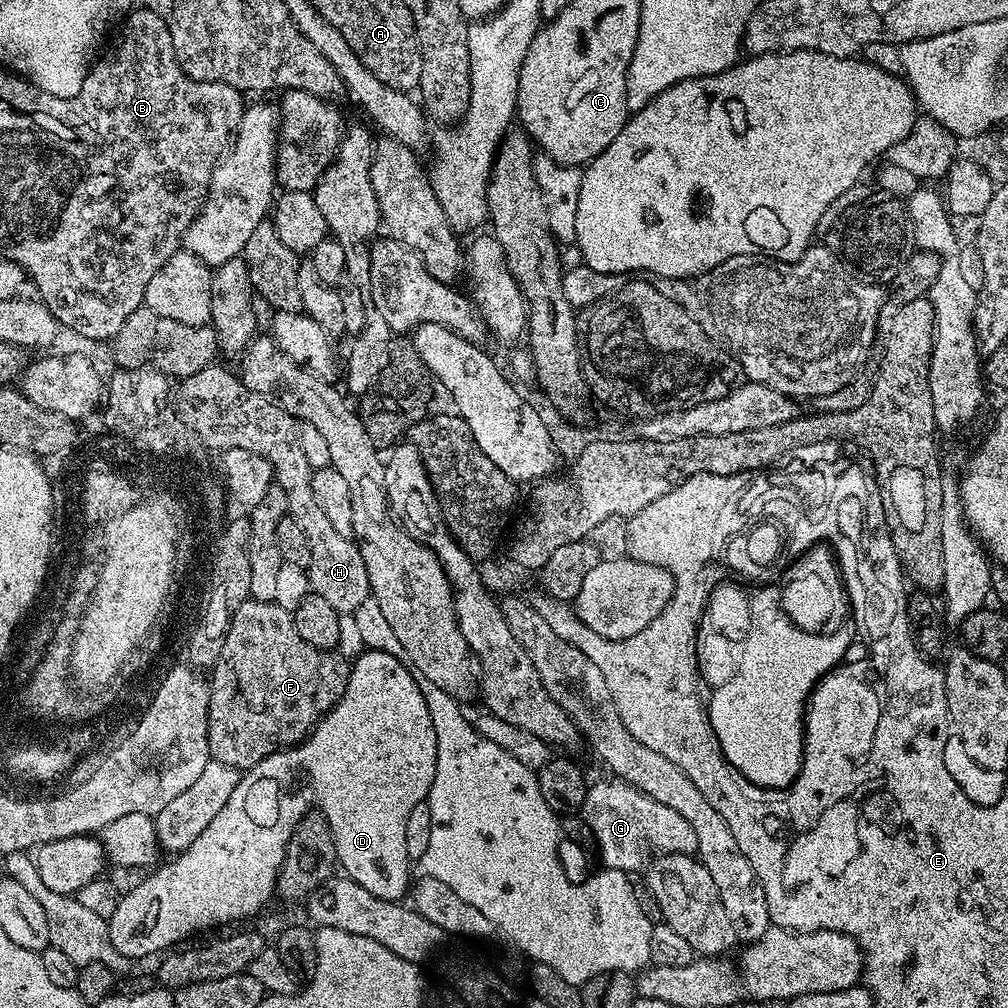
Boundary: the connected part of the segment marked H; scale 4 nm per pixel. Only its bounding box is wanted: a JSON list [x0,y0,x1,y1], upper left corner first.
[211,404,370,614]

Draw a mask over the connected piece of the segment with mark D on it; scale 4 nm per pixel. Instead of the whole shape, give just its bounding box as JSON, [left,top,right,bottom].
[107,652,437,958]

